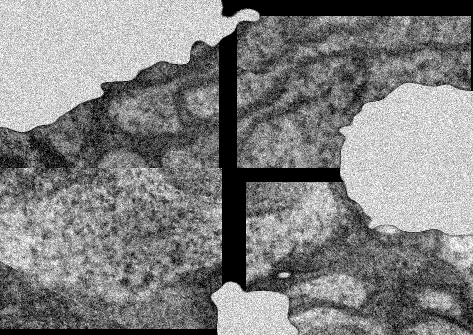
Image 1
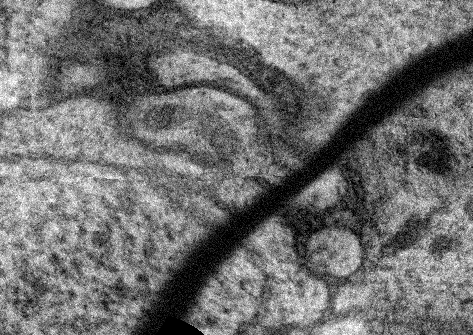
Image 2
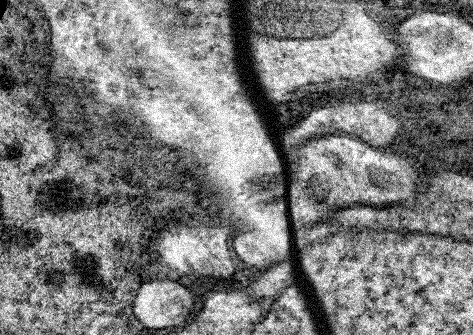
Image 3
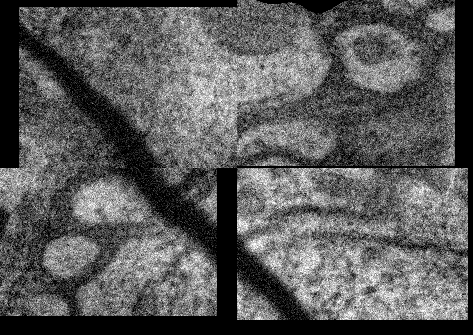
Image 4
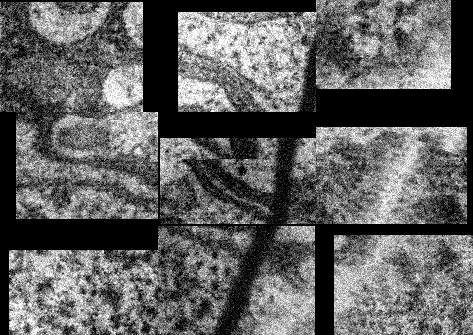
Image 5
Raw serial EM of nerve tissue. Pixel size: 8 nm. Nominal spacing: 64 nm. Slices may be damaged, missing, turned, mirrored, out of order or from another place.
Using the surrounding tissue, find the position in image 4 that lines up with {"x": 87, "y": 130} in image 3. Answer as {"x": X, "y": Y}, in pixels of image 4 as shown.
{"x": 40, "y": 104}

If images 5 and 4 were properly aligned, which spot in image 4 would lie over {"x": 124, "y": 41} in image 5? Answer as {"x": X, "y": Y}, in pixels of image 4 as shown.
{"x": 324, "y": 90}

